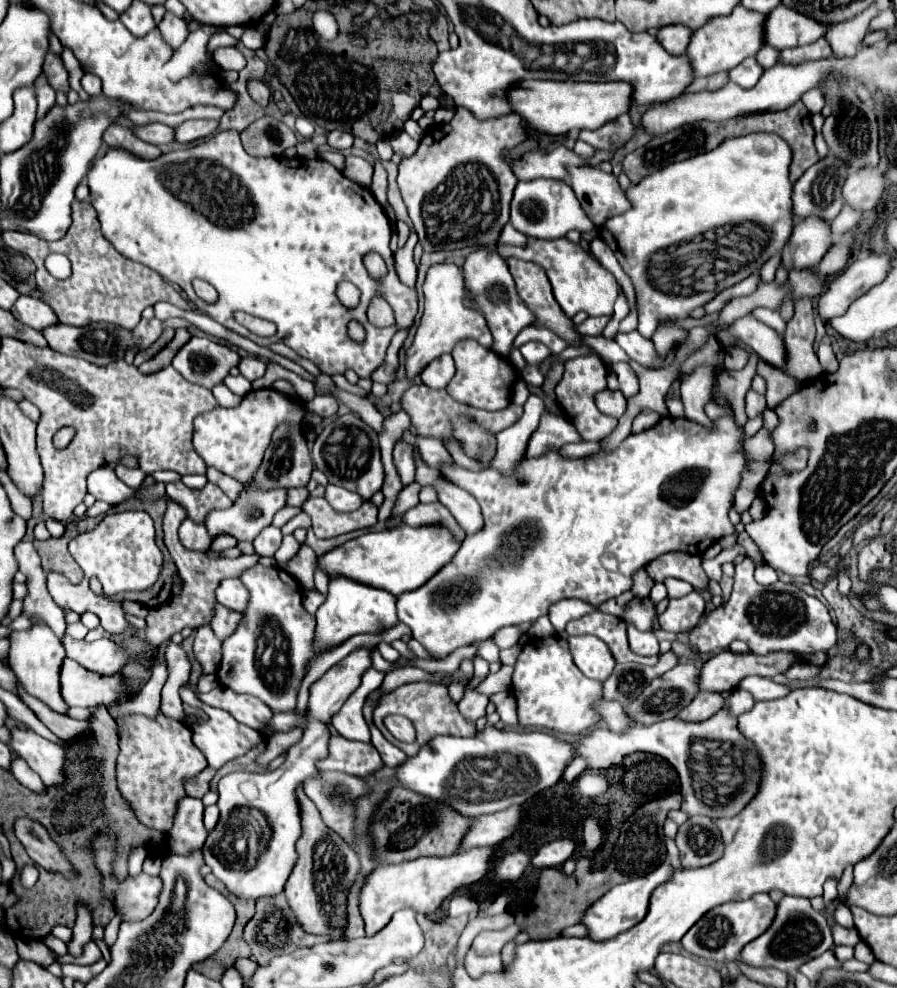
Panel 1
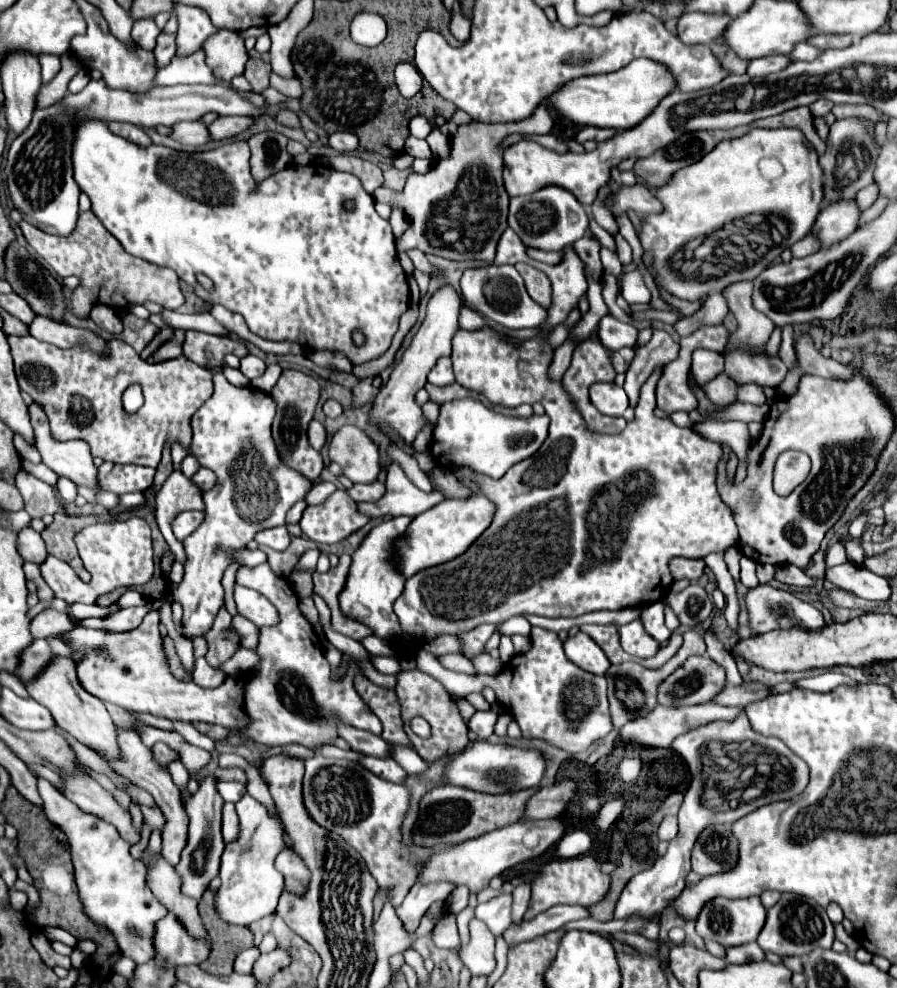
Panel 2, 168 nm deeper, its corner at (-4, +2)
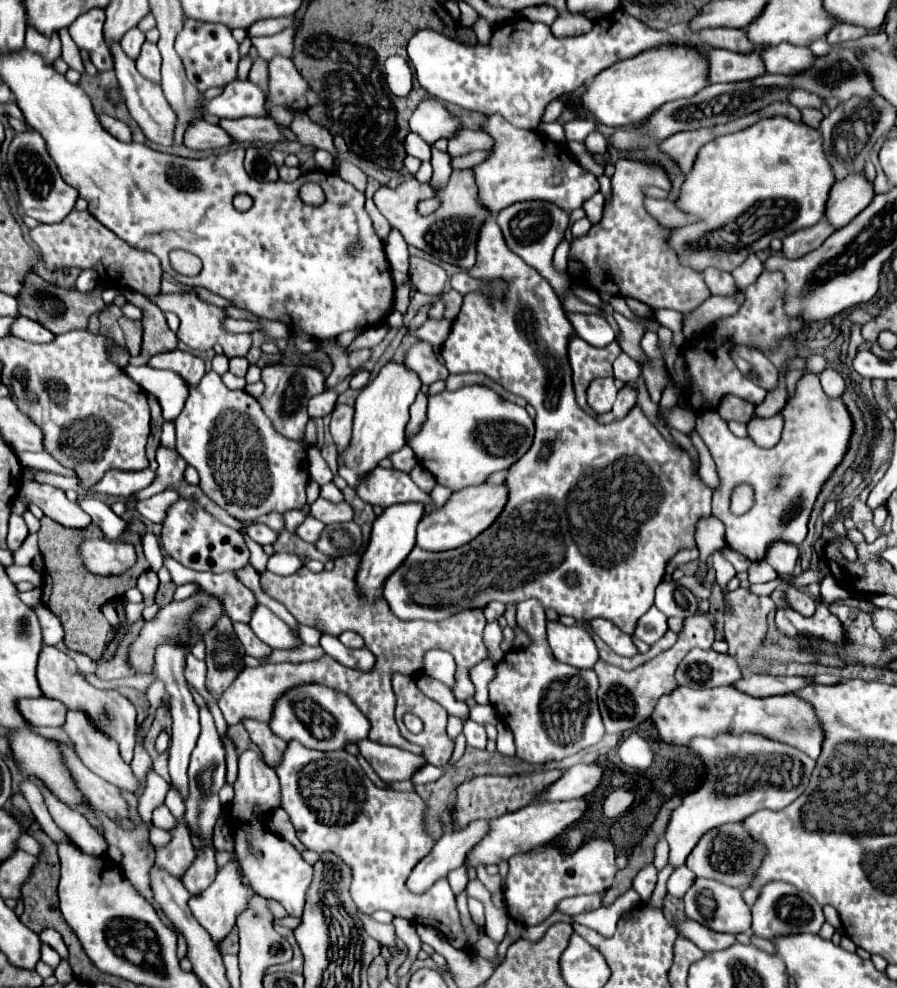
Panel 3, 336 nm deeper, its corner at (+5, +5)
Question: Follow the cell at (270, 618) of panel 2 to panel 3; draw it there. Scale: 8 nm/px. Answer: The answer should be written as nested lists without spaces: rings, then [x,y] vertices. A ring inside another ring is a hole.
[[[256,605],[252,609],[250,627],[270,647],[292,649],[302,643],[298,637],[294,637],[290,627],[284,621],[280,621],[272,611],[268,611],[268,607],[264,605]]]

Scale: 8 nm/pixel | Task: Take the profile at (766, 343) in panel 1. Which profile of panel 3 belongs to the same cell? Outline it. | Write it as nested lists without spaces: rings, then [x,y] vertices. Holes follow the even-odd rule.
[[[708,267],[702,275],[704,275],[704,283],[708,285],[708,289],[710,289],[712,295],[732,297],[732,295],[738,295],[738,293],[740,293],[740,289],[738,289],[734,277],[732,277],[730,273],[726,273],[726,271]]]

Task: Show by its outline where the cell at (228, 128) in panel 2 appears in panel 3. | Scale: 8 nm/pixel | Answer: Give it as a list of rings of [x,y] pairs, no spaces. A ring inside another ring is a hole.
[[[244,117],[244,119],[220,119],[218,123],[234,141],[282,141],[276,121],[272,117]]]

